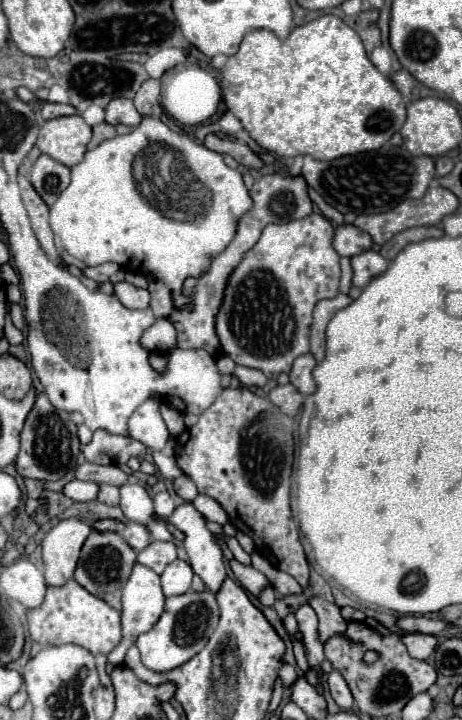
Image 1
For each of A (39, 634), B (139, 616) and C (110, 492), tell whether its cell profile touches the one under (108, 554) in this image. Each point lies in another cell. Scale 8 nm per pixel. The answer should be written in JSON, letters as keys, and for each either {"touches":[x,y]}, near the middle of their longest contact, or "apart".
{"A":{"touches":[96,595]},"B":{"touches":[124,585]},"C":"apart"}

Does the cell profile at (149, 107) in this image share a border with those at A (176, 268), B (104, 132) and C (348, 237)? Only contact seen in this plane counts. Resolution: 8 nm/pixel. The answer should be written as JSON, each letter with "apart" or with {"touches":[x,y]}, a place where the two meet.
{"A":{"touches":[153,116]},"B":"apart","C":"apart"}

